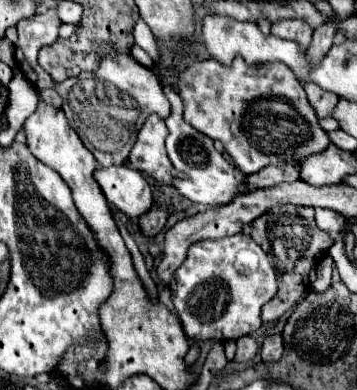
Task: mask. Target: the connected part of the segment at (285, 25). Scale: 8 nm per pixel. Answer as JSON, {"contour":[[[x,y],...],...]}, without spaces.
{"contour":[[[282,19],[282,21],[272,23],[272,35],[282,37],[282,39],[294,39],[300,43],[302,49],[308,49],[310,39],[312,39],[312,29],[302,19]]]}

